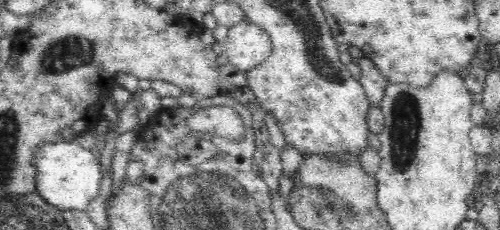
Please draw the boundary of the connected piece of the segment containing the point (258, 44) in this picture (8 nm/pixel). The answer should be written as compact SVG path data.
M241 21L231 26L221 43L229 62L243 72L261 64L272 52L269 33L251 21Z

